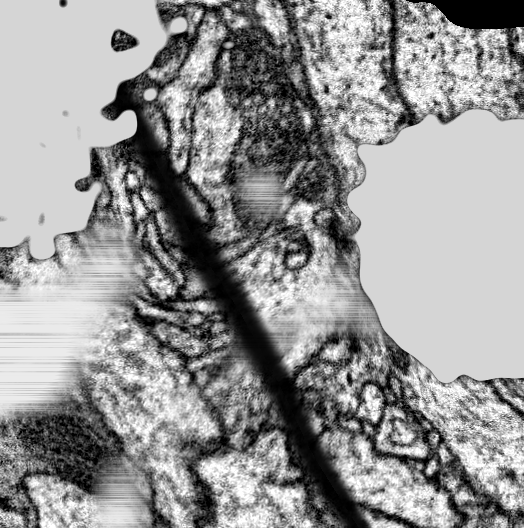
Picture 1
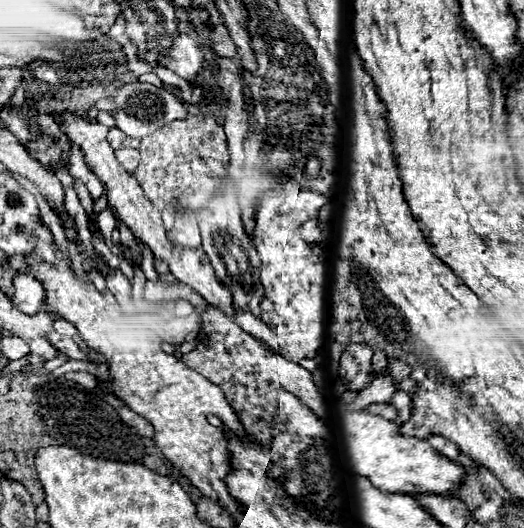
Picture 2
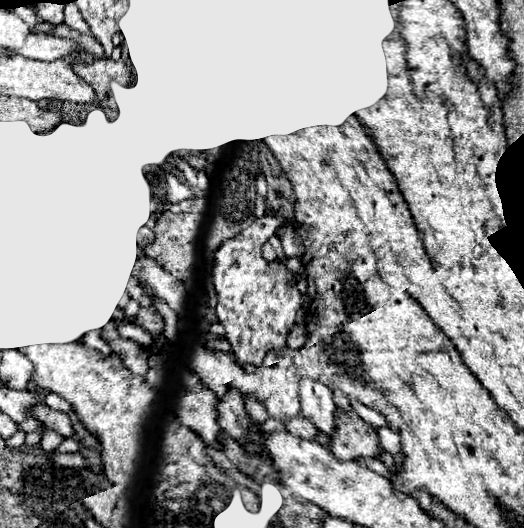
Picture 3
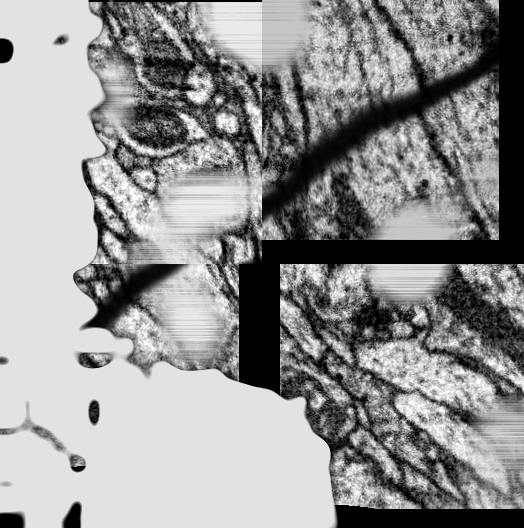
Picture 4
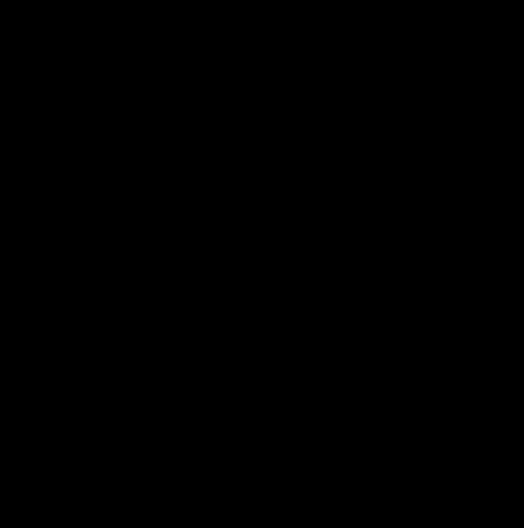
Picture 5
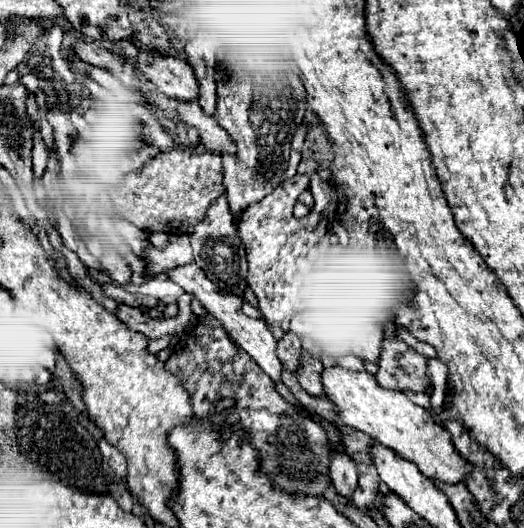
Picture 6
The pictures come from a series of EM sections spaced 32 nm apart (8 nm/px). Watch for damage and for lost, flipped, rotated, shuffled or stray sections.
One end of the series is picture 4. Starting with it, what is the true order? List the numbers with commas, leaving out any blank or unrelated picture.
4, 2, 3, 6, 1

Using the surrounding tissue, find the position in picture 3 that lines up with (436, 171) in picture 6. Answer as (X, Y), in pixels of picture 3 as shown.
(410, 219)

